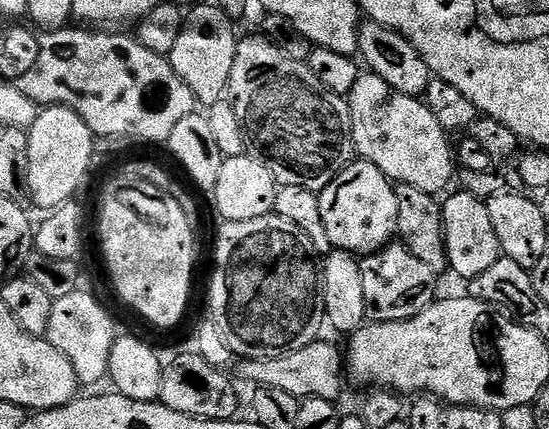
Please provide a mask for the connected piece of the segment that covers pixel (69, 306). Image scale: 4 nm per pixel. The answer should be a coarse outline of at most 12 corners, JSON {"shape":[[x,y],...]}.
{"shape":[[79,287],[45,338],[86,386],[107,380],[113,315]]}

